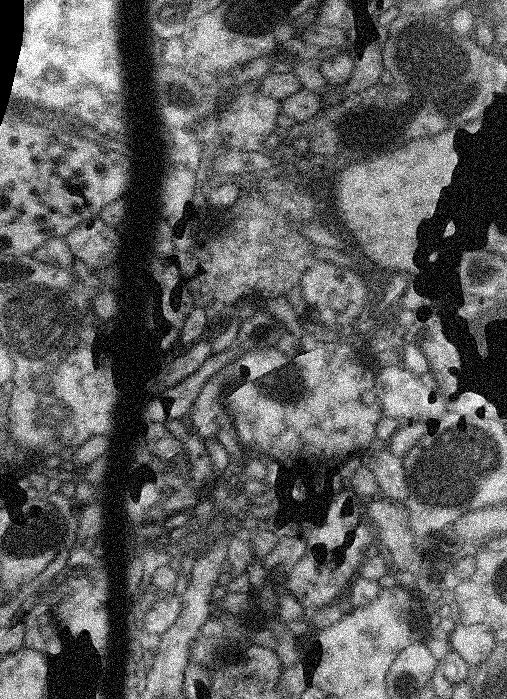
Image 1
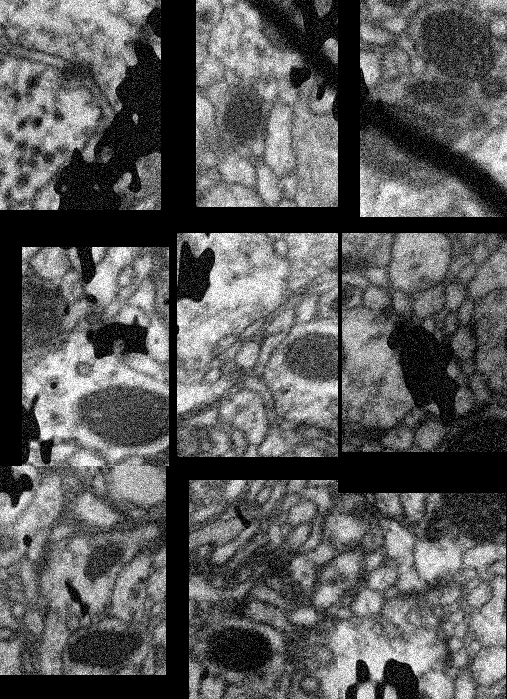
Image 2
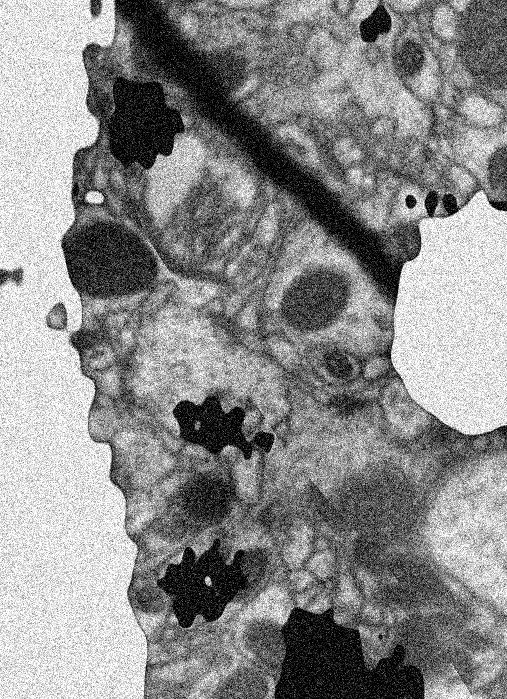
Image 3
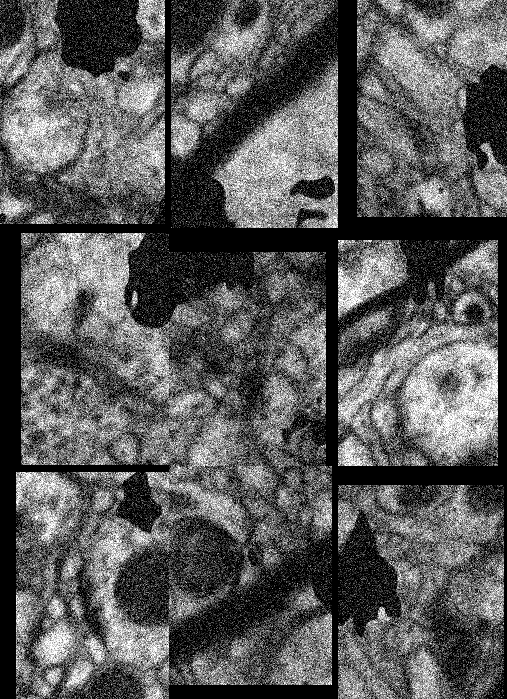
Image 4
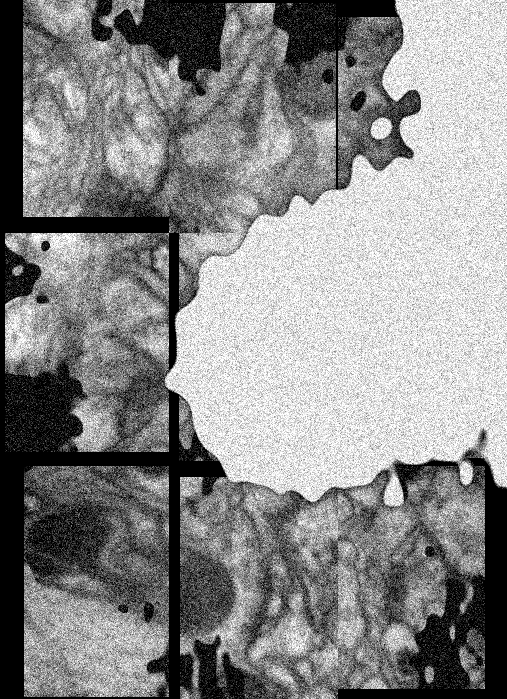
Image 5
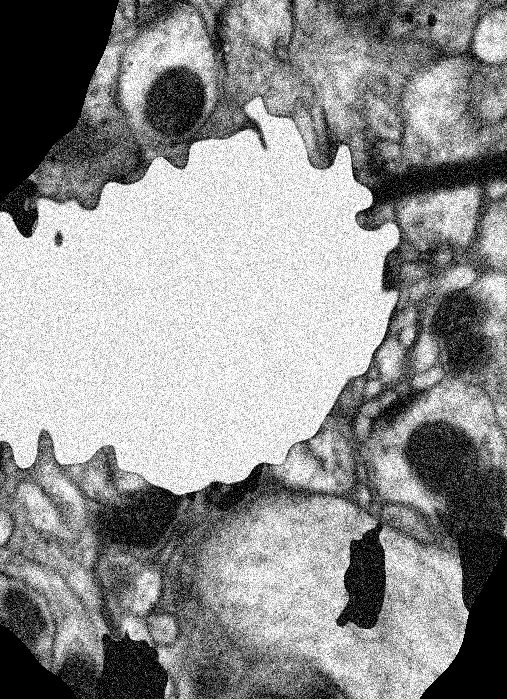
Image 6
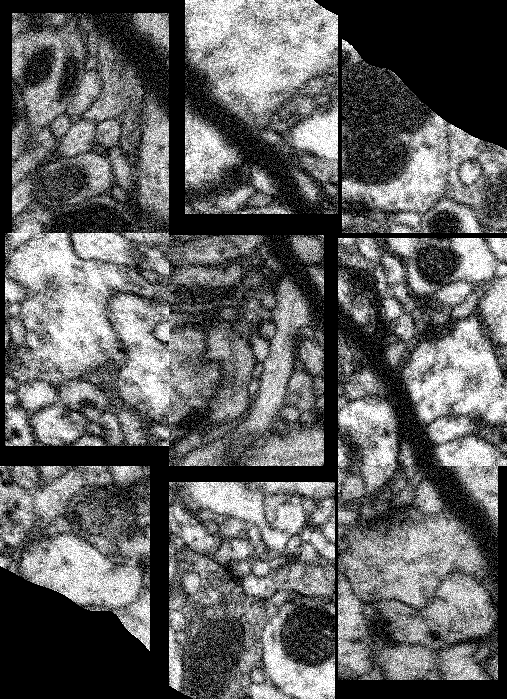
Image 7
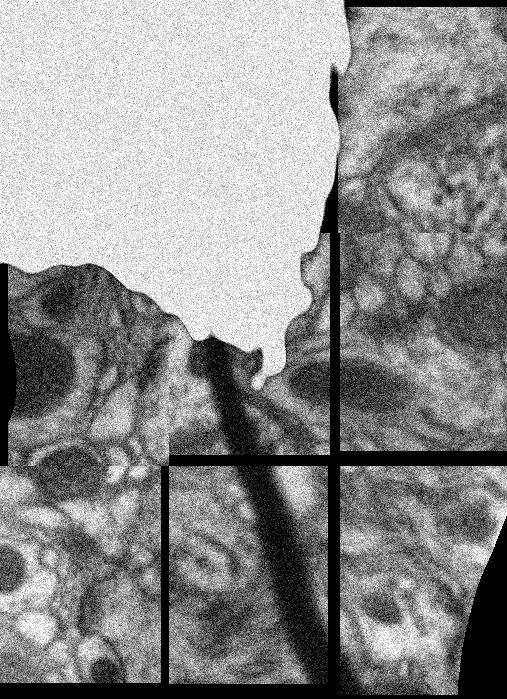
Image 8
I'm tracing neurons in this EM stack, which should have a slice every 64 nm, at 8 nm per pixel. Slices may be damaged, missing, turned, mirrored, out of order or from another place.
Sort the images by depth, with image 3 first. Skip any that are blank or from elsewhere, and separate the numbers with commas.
3, 2, 8, 1, 5, 4, 6, 7

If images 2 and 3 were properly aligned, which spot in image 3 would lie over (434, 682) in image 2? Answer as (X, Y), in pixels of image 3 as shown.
(421, 85)

